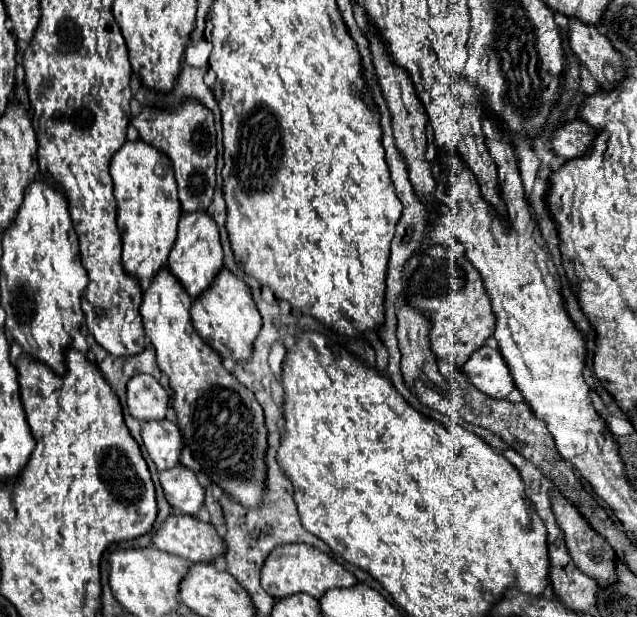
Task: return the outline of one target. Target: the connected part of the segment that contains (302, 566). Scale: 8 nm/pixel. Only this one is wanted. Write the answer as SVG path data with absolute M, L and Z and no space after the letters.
M282 544L276 546L262 566L262 588L274 598L286 598L292 594L312 594L314 598L322 598L332 588L352 588L358 580L344 570L334 558L328 554L308 546L308 544Z

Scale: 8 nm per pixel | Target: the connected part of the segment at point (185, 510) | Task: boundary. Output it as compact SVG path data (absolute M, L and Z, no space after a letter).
M184 466L160 472L160 484L164 488L166 500L182 514L196 516L204 506L204 488L200 486L196 474Z

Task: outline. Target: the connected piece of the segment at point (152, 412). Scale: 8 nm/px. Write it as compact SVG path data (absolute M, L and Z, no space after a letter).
M136 374L128 382L128 410L140 422L164 420L168 410L168 392L150 374Z

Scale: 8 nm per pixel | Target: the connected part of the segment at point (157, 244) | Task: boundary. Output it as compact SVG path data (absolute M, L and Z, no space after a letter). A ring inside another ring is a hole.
M140 140L126 142L112 158L110 176L114 182L118 228L122 234L122 268L140 282L150 282L168 262L180 220L180 202L170 162L156 152L156 148ZM158 164L166 166L166 176L156 176L154 168Z

